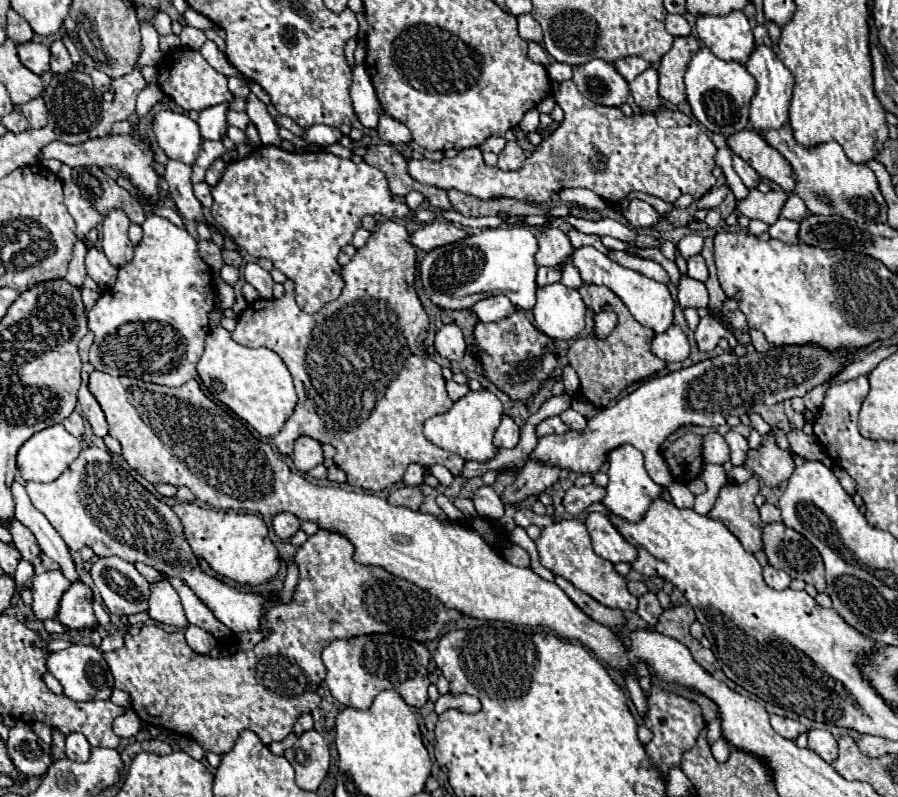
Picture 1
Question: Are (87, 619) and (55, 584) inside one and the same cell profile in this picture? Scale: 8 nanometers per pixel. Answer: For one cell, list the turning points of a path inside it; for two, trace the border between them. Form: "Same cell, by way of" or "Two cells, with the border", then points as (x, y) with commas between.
Two cells, with the border (57, 618), (60, 599), (62, 598), (62, 595), (70, 588), (70, 585), (72, 585), (72, 583)

